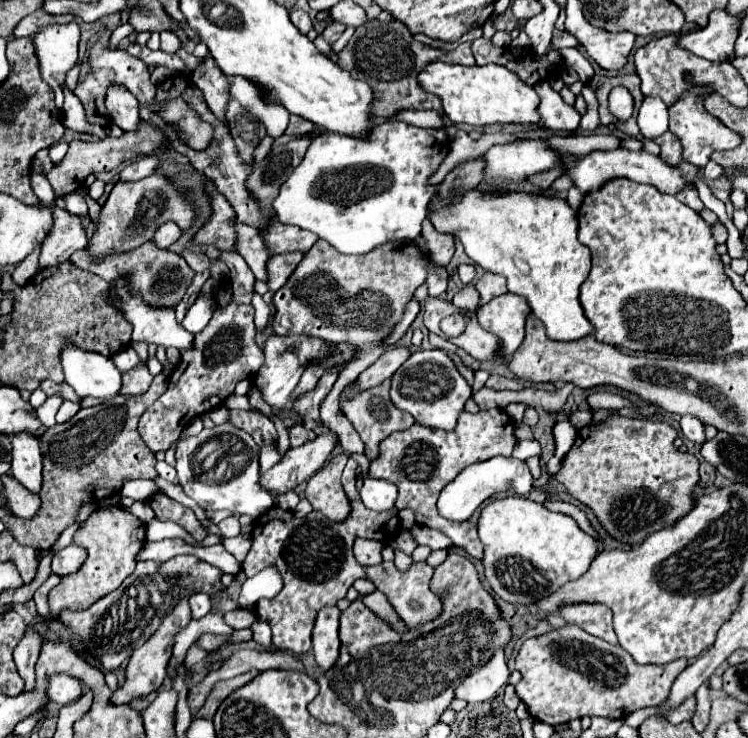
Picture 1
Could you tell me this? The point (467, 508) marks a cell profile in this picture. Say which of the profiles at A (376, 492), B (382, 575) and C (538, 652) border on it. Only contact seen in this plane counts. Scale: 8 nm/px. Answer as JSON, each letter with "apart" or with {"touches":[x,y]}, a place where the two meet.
{"A":"apart","B":"apart","C":"apart"}

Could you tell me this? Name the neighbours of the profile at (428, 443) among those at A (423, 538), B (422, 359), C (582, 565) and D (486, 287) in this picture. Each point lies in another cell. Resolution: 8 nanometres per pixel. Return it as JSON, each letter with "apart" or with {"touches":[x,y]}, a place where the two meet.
{"A":{"touches":[436,529]},"B":{"touches":[440,428]},"C":{"touches":[480,541]},"D":"apart"}

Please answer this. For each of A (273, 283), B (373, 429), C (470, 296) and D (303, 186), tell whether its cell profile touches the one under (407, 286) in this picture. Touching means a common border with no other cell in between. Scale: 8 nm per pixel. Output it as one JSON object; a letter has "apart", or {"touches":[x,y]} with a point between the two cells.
{"A":{"touches":[290,274]},"B":{"touches":[347,418]},"C":"apart","D":{"touches":[362,253]}}

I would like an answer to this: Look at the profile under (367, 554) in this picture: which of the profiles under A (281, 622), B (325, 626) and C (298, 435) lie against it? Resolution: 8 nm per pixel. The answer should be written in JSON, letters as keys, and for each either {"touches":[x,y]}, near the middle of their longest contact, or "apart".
{"A":{"touches":[352,547]},"B":"apart","C":"apart"}

